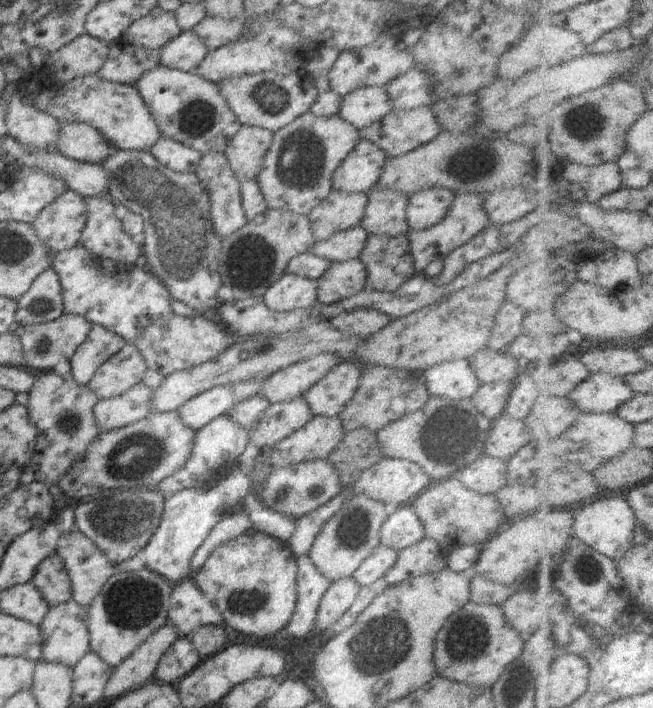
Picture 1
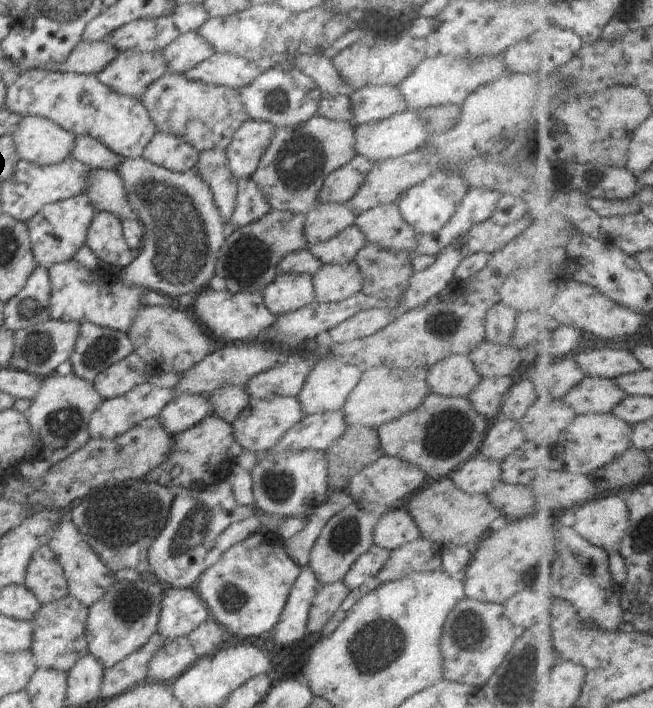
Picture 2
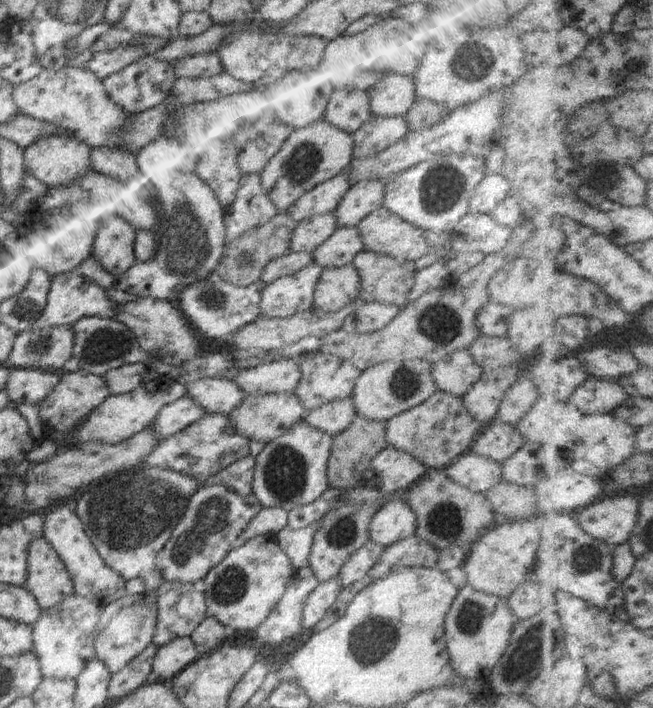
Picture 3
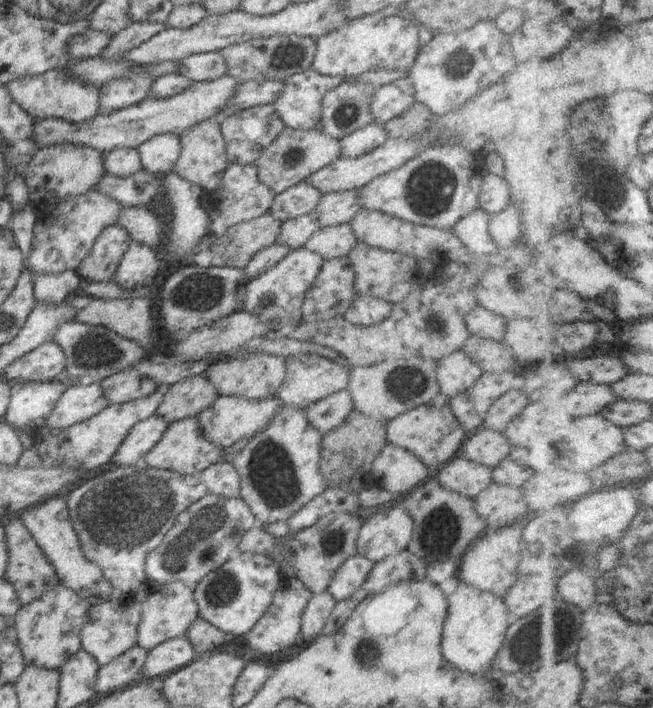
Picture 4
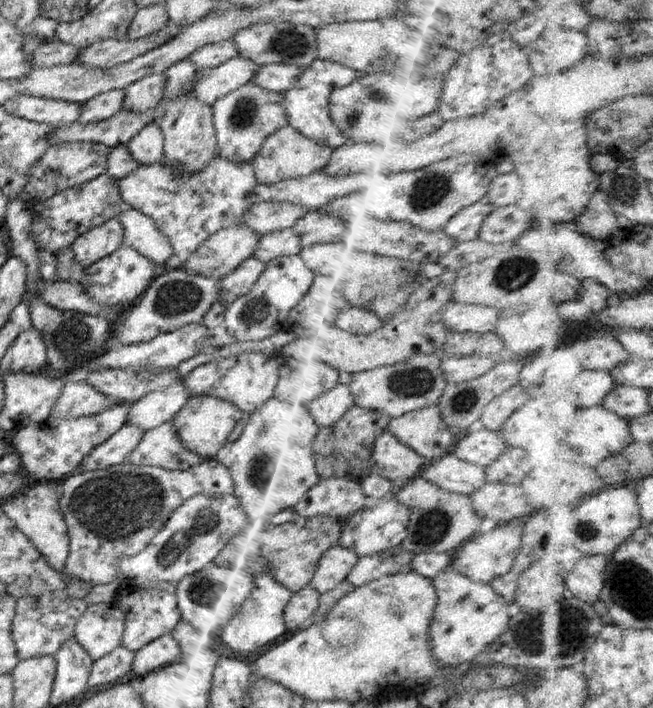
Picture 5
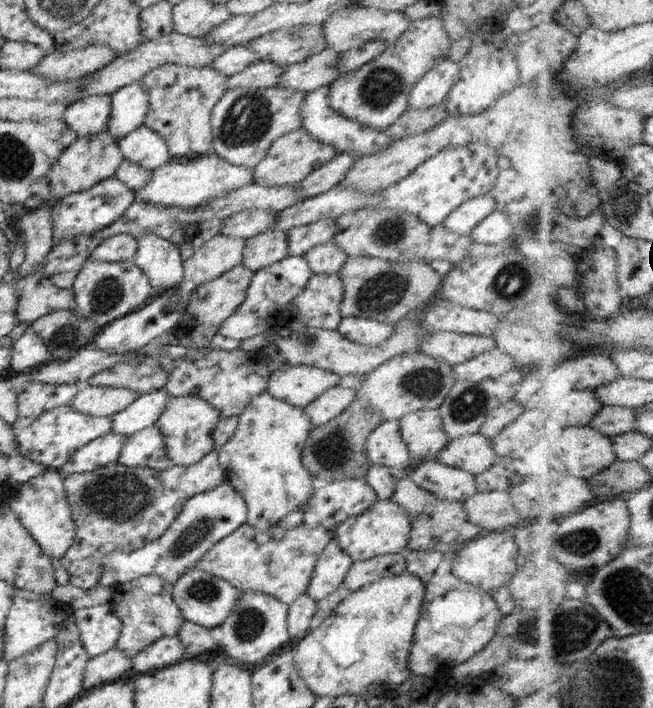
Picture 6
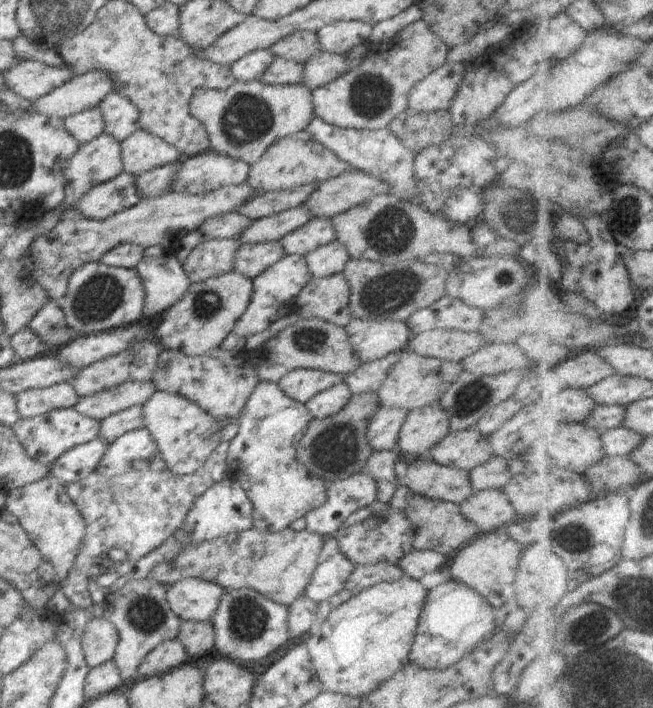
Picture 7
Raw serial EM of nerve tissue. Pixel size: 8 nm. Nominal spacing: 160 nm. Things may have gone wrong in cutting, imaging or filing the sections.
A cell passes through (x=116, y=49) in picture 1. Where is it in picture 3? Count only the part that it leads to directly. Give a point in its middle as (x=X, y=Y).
(x=146, y=83)

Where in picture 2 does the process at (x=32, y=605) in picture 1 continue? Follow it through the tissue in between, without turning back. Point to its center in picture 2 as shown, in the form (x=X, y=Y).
(x=17, y=602)

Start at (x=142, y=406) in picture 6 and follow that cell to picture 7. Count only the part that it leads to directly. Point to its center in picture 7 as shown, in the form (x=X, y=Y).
(x=113, y=427)

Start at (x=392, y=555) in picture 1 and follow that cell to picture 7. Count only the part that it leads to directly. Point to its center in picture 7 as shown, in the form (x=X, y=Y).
(x=333, y=569)

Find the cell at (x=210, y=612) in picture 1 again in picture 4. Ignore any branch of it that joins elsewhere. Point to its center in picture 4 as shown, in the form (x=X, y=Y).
(x=170, y=609)

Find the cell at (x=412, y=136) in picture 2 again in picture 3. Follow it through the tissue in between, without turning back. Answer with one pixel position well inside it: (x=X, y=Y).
(x=377, y=135)

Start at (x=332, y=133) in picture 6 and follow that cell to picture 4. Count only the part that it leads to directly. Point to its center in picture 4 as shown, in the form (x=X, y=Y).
(x=300, y=107)

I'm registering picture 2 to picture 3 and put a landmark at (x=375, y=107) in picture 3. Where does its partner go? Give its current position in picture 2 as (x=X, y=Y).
(x=372, y=111)

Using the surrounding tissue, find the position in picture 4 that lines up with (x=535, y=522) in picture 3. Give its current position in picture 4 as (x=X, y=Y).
(x=532, y=521)

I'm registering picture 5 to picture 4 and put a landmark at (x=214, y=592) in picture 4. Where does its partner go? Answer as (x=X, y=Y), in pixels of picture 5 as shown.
(x=203, y=592)

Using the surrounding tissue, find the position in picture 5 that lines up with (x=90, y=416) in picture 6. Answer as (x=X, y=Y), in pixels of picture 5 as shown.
(x=83, y=421)

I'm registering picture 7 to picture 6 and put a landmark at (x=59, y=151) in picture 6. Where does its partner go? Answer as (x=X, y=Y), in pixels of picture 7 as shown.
(x=60, y=151)

